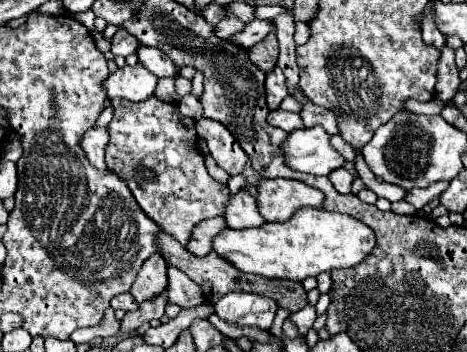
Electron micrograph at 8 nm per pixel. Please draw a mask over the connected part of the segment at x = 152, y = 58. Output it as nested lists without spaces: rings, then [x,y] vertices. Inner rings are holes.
[[[141,46],[137,50],[139,62],[143,66],[147,66],[153,74],[157,74],[159,78],[173,78],[179,74],[179,68],[175,64],[171,64],[171,58],[167,58],[167,54],[163,54],[159,48],[151,48],[151,46]]]

